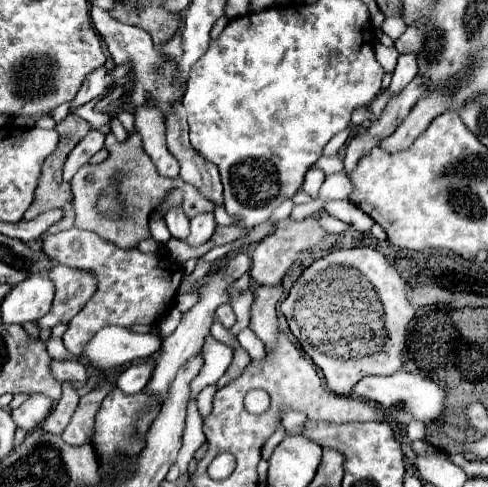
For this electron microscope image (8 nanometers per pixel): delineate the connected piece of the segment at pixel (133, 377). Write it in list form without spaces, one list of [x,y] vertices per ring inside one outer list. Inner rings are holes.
[[[153,360],[141,366],[129,366],[119,378],[117,378],[117,388],[125,394],[137,394],[145,388],[149,374],[153,370]]]

